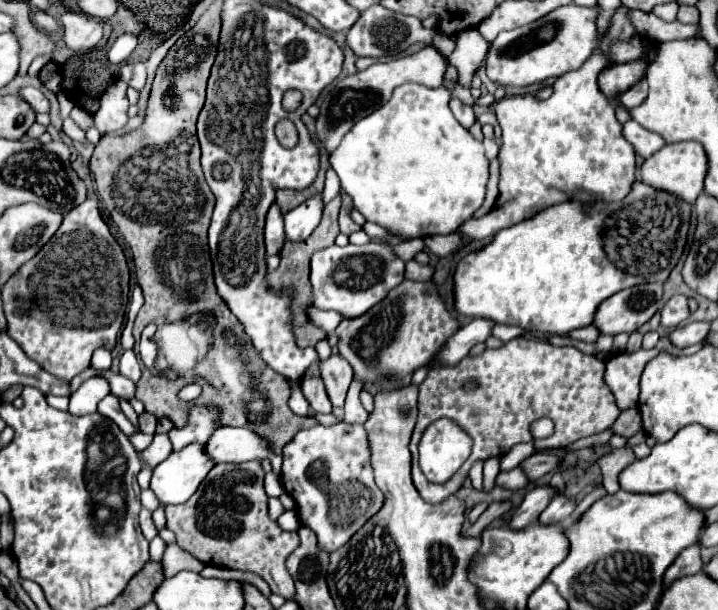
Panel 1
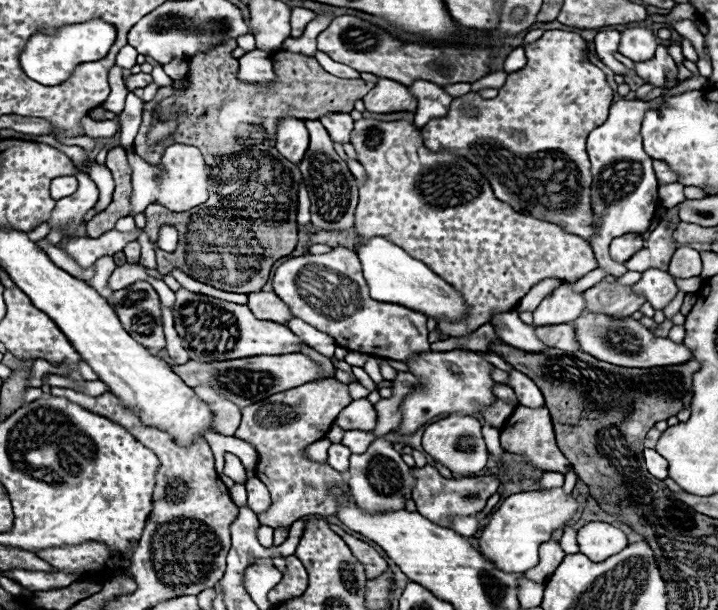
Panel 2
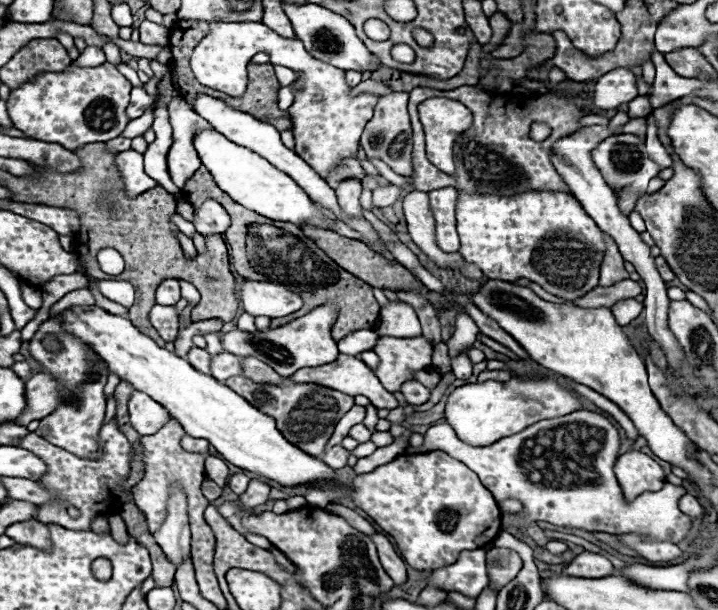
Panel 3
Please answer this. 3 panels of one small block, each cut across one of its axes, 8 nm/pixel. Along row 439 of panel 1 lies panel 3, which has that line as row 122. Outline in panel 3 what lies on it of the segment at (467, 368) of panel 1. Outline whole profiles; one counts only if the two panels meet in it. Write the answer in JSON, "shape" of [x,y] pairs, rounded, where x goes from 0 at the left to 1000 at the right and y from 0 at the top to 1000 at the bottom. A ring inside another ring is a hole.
{"shape":[[[641,141],[635,148],[602,148],[602,144],[577,144],[571,151],[571,197],[577,213],[577,249],[574,249],[574,269],[577,285],[571,289],[574,308],[585,315],[610,311],[618,305],[641,308],[652,318],[696,318],[696,321],[716,321],[738,311],[774,311],[797,321],[797,311],[791,311],[791,302],[777,289],[774,275],[769,272],[769,239],[786,226],[797,223],[799,216],[811,213],[808,193],[813,184],[799,170],[799,161],[794,154],[766,148],[747,164],[727,164],[719,154],[682,154],[671,151],[663,141]],[[599,157],[616,157],[641,164],[646,174],[652,174],[660,187],[657,207],[641,220],[632,233],[632,266],[635,282],[616,285],[607,272],[602,272],[593,259],[592,225],[588,203],[582,197],[582,170],[596,164]],[[741,200],[760,200],[769,210],[766,226],[758,233],[738,230],[738,203]]]}

